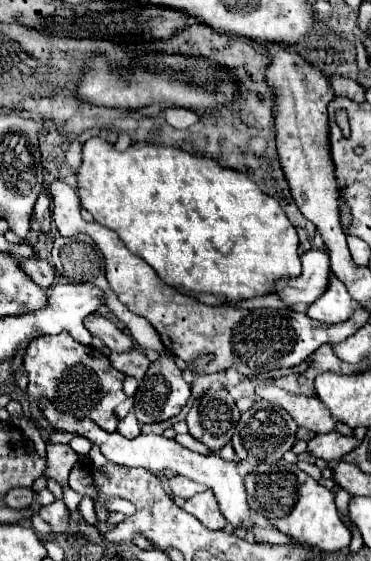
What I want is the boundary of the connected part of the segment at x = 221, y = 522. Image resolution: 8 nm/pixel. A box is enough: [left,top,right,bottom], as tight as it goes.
[184,492,226,530]

